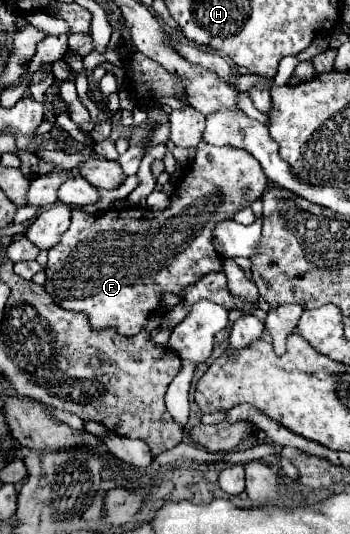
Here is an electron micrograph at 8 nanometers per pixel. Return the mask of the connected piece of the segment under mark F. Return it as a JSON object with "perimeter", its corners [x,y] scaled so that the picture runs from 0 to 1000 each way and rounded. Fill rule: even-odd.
{"perimeter":[[[577,264],[560,275],[560,294],[531,313],[531,328],[526,335],[514,335],[474,391],[440,395],[354,388],[314,391],[297,403],[269,406],[240,399],[234,388],[217,388],[194,433],[171,444],[171,455],[137,470],[137,522],[126,537],[166,571],[200,582],[246,586],[269,616],[331,616],[349,627],[383,627],[411,612],[423,590],[451,579],[463,552],[514,552],[520,541],[566,530],[583,515],[634,507],[634,481],[606,459],[617,421],[640,410],[663,410],[686,391],[743,373],[760,350],[766,335],[749,324],[737,301],[714,294],[714,287],[669,279],[657,272],[617,275]]]}

